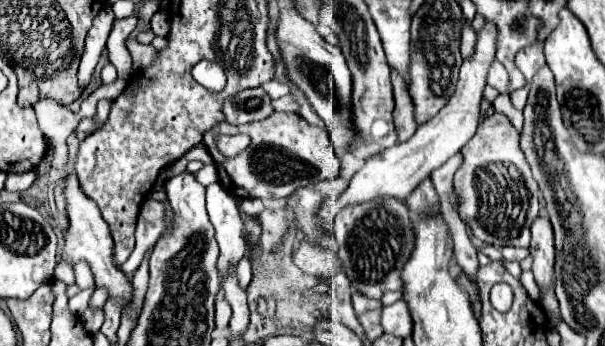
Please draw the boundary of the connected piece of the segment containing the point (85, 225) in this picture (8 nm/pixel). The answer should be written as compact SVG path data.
M67 174L65 178L65 202L67 202L67 216L69 216L69 226L65 230L65 246L63 246L63 258L67 258L71 264L75 262L87 262L93 276L95 276L95 284L97 288L105 288L109 300L123 300L121 304L121 314L129 314L133 324L137 324L139 314L131 310L131 302L133 302L133 284L131 280L121 272L119 266L113 264L113 238L109 232L107 222L103 220L97 204L87 198L83 194L83 190L79 188L79 180L75 174Z

